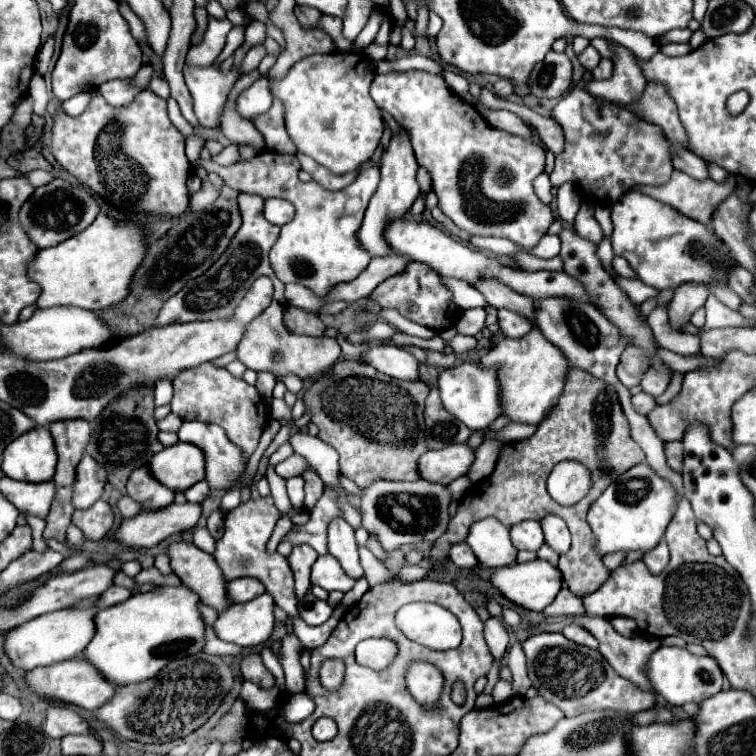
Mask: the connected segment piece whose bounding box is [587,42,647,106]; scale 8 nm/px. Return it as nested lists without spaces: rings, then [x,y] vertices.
[[[613,44],[613,76],[609,80],[591,80],[587,82],[587,90],[593,96],[599,96],[603,100],[609,100],[611,104],[619,104],[619,106],[629,106],[641,100],[643,90],[645,90],[645,76],[641,74],[641,68],[637,68],[635,58],[631,56],[631,50],[625,50],[619,44]]]

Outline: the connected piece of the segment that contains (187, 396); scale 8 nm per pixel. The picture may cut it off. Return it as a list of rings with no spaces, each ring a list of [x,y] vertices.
[[[205,362],[197,368],[183,370],[173,380],[173,400],[171,412],[177,414],[181,420],[199,420],[199,422],[213,422],[219,424],[229,440],[245,452],[245,462],[255,452],[259,444],[259,436],[269,420],[269,404],[257,392],[255,386],[249,386],[245,380],[231,376],[225,368],[215,368],[213,364]]]

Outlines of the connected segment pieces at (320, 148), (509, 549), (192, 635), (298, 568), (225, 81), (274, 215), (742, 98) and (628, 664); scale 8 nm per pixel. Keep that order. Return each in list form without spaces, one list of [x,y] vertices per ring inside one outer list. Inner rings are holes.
[[[365,52],[313,54],[289,68],[281,80],[269,80],[269,90],[285,106],[285,126],[297,152],[311,156],[333,174],[359,168],[373,156],[385,130],[381,110],[369,96],[375,64]]]
[[[483,518],[471,524],[467,544],[479,564],[487,568],[503,568],[513,564],[517,558],[517,548],[509,538],[509,528],[497,518]]]
[[[155,586],[145,594],[133,594],[129,600],[97,612],[95,626],[97,632],[85,648],[83,656],[91,660],[95,668],[101,670],[105,678],[109,678],[115,684],[133,684],[149,680],[171,660],[193,656],[195,652],[201,652],[205,646],[205,622],[199,612],[199,596],[187,586]]]
[[[301,544],[301,546],[293,548],[293,552],[289,556],[289,564],[291,564],[291,570],[295,574],[295,588],[297,588],[299,598],[303,598],[311,586],[309,572],[311,572],[311,566],[317,560],[317,556],[319,554],[309,544]]]
[[[257,46],[257,48],[251,48],[245,54],[245,58],[237,66],[231,66],[229,70],[221,70],[219,64],[211,64],[211,66],[189,66],[189,64],[185,64],[183,66],[183,76],[185,76],[185,82],[187,82],[189,92],[193,94],[193,108],[195,108],[195,114],[197,114],[201,126],[205,126],[205,128],[219,128],[219,118],[221,118],[221,112],[223,112],[223,106],[225,106],[227,94],[231,92],[233,84],[243,74],[253,72],[259,66],[259,62],[263,60],[263,56],[265,56],[265,48],[263,46]]]
[[[267,198],[263,212],[265,212],[265,218],[267,218],[271,224],[277,224],[277,226],[287,224],[287,222],[293,220],[293,216],[295,216],[293,204],[287,202],[287,200],[281,200],[281,198]]]
[[[737,92],[737,94],[733,94],[733,96],[727,100],[727,108],[729,108],[729,112],[731,112],[731,114],[741,114],[743,108],[747,106],[747,100],[749,100],[749,96],[747,96],[745,92]]]
[[[583,614],[581,618],[577,616],[575,622],[597,638],[597,642],[599,642],[599,652],[605,656],[605,660],[613,666],[613,670],[615,670],[617,674],[621,674],[623,678],[631,680],[633,684],[637,684],[637,686],[643,688],[643,690],[653,690],[653,688],[649,686],[649,680],[647,680],[643,668],[645,668],[645,662],[647,662],[647,658],[651,656],[651,652],[655,652],[655,650],[661,646],[659,640],[655,640],[655,638],[643,638],[643,636],[625,638],[625,636],[621,636],[619,632],[615,632],[615,628],[611,626],[611,622],[609,622],[607,618],[601,618],[601,616]]]

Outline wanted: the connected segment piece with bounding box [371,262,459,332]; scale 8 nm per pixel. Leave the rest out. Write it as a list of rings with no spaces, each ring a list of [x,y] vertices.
[[[411,262],[403,274],[391,276],[389,280],[381,282],[373,290],[371,300],[375,304],[379,304],[381,308],[395,308],[411,322],[427,326],[435,332],[451,328],[459,318],[459,308],[453,302],[451,292],[441,284],[437,272],[433,272],[433,268],[425,268],[425,264],[417,264],[417,262]]]

